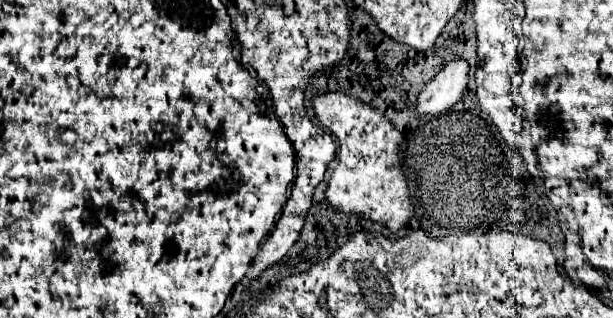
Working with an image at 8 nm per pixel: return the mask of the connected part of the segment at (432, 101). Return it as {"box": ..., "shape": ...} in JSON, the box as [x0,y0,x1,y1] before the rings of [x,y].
{"box":[413,58,469,114],"shape":[[[461,58],[447,64],[433,80],[429,80],[423,86],[423,90],[417,96],[417,102],[413,104],[413,110],[417,114],[439,114],[439,112],[449,110],[453,104],[457,104],[463,98],[463,90],[467,88],[467,72],[469,72],[469,64]]]}

